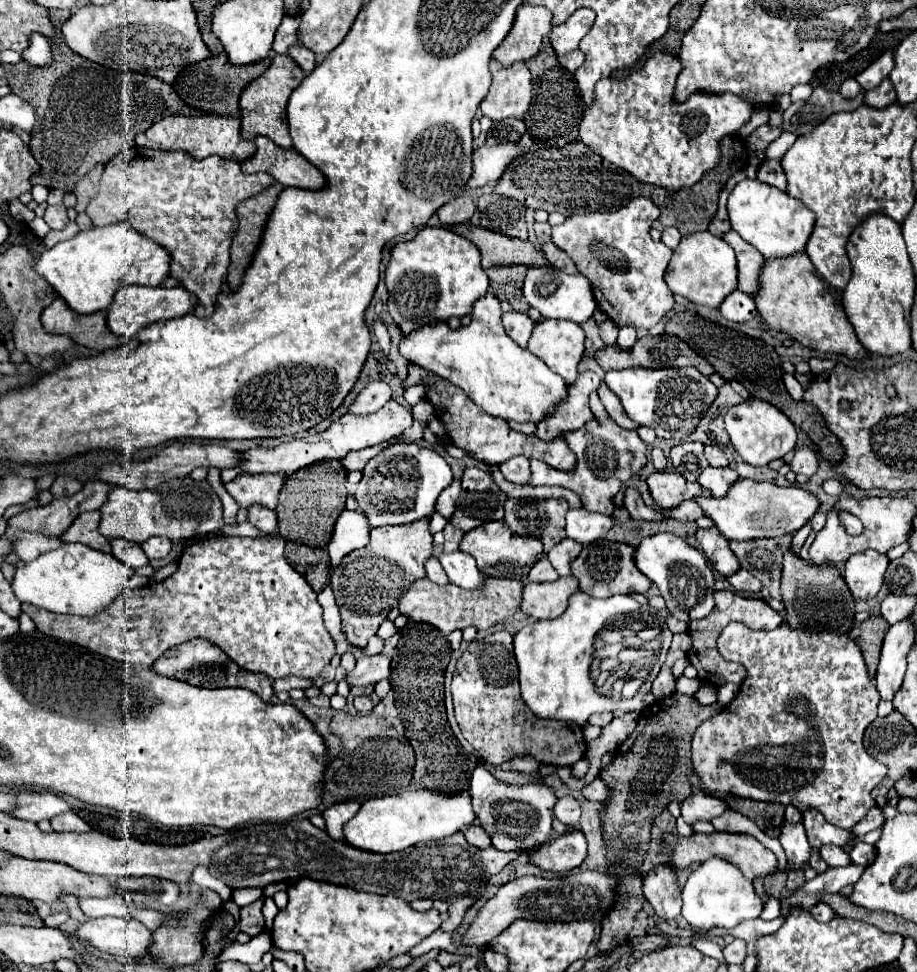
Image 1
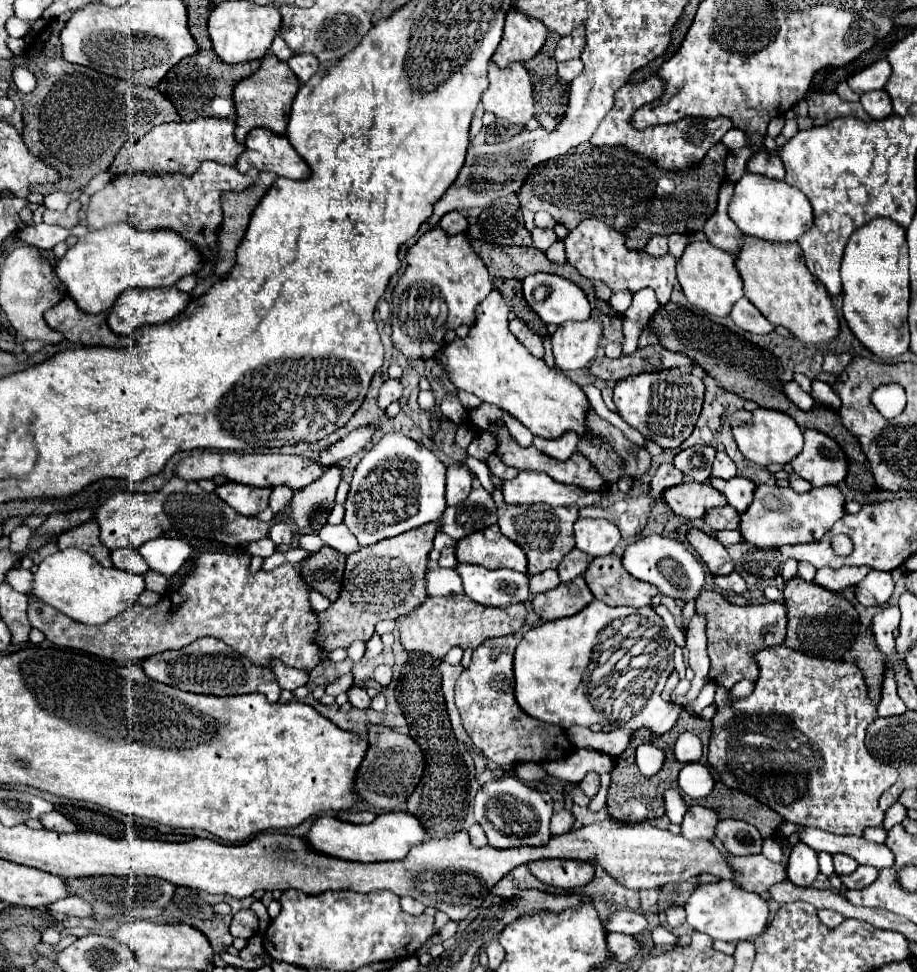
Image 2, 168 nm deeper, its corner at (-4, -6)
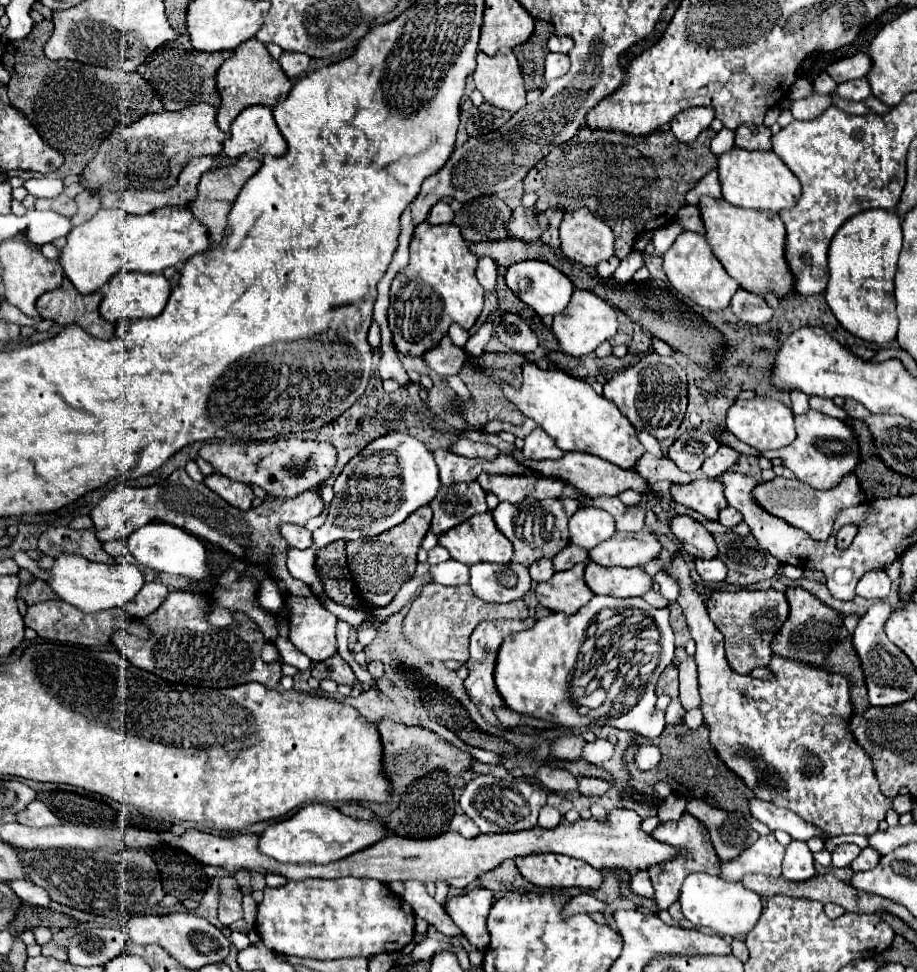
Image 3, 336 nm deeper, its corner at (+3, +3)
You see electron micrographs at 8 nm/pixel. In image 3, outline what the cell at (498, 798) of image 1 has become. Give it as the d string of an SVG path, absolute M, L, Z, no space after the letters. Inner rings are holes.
M476 776L470 780L460 796L460 808L464 814L478 824L480 832L518 832L536 826L538 812L546 804L546 790L530 782L506 782L494 776Z

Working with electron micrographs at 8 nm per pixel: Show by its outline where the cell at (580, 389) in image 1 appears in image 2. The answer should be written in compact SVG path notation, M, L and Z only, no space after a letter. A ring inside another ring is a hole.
M565 433L559 439L535 439L533 441L533 447L539 449L541 453L549 455L549 457L555 457L559 461L565 461L565 459L569 459L575 453L577 443L579 443L579 435Z

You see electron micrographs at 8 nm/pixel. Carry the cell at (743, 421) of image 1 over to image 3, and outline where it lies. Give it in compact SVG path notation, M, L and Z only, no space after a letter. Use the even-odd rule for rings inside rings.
M756 394L750 400L736 400L726 416L726 428L742 442L750 444L752 448L756 448L758 452L766 452L766 450L778 450L782 446L788 446L794 442L796 438L796 430L794 430L794 414L792 410L782 404L780 400L774 400L770 396L760 396Z

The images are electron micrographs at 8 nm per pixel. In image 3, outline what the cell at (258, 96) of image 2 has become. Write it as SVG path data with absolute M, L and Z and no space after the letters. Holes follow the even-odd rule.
M250 38L248 42L240 44L240 48L236 48L234 54L220 66L216 78L218 78L216 86L218 86L220 98L222 98L222 106L216 114L216 122L222 132L230 132L230 124L244 108L254 106L254 104L274 106L274 104L278 104L278 100L284 100L292 88L292 82L280 70L278 60L274 60L268 54L266 46L256 38Z

